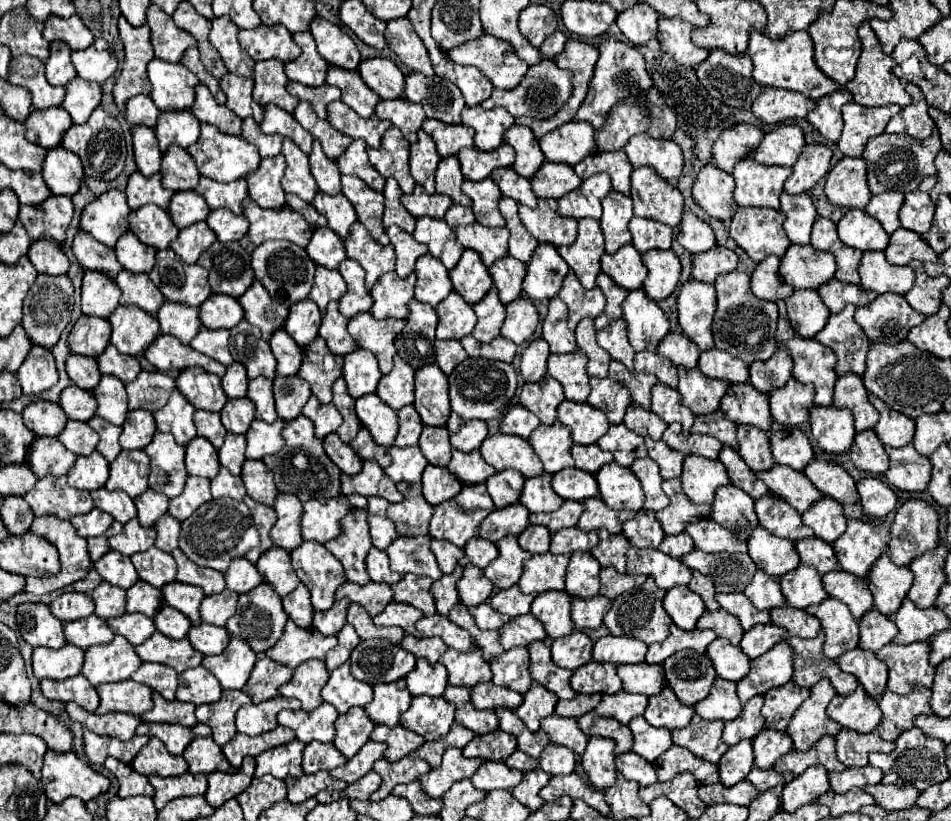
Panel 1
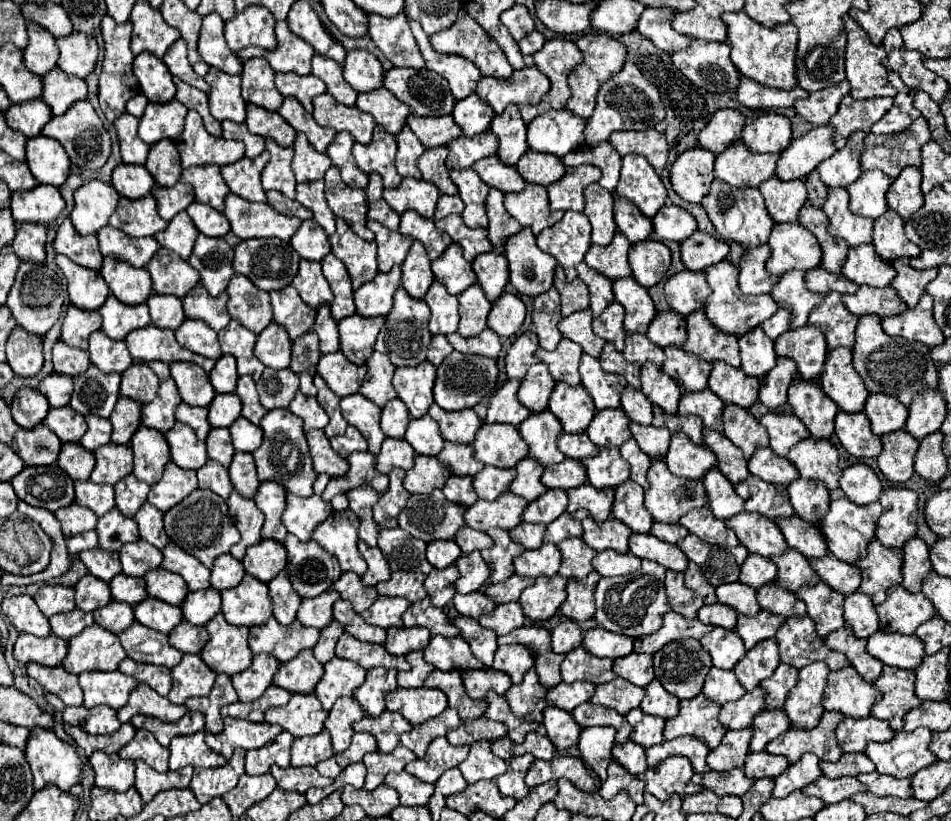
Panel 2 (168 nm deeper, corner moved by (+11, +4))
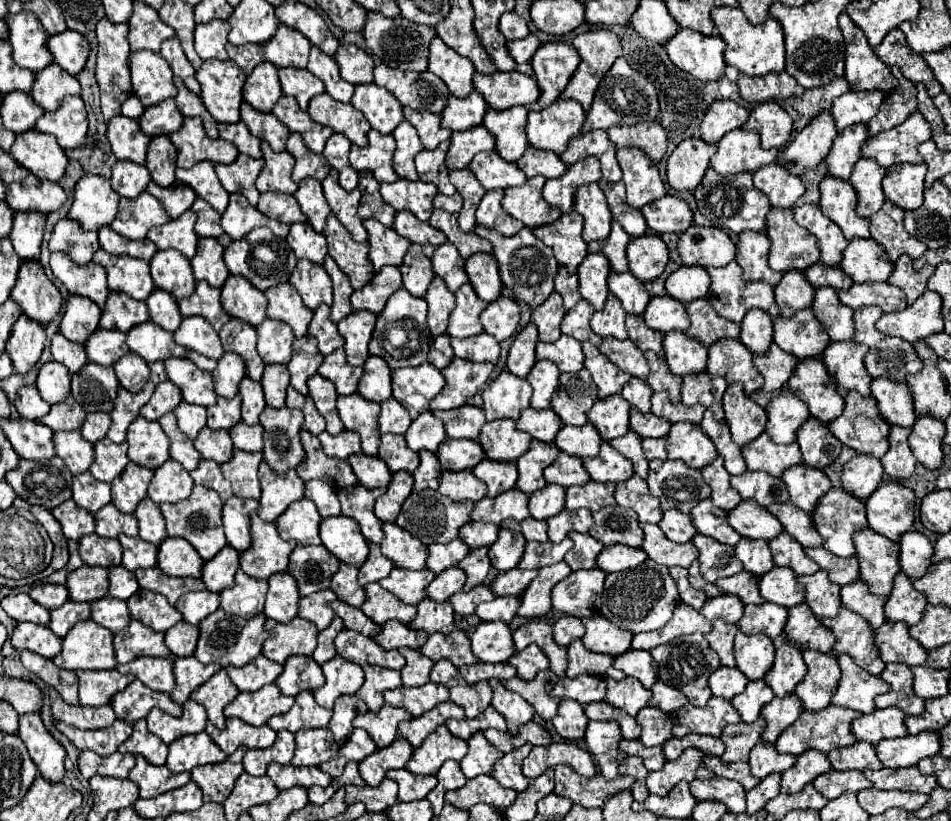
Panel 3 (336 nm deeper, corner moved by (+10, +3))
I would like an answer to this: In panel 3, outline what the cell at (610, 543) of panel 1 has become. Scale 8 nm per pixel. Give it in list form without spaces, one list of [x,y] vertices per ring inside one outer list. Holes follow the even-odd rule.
[[[610,505],[596,511],[594,527],[588,533],[592,533],[604,545],[622,543],[630,547],[640,547],[644,539],[644,531],[640,529],[638,515],[632,509],[620,505]]]

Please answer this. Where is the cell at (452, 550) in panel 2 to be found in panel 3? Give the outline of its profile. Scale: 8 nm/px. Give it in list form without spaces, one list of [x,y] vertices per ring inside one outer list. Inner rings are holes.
[[[454,539],[454,541],[446,543],[446,545],[434,543],[434,545],[428,545],[426,567],[438,575],[448,567],[458,565],[468,553],[470,553],[470,547],[466,543],[462,543],[460,539]]]

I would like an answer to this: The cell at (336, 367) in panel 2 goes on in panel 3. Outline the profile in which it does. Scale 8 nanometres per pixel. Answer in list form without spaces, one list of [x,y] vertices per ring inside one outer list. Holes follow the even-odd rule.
[[[338,349],[332,355],[324,357],[324,363],[318,367],[318,373],[334,383],[338,395],[352,395],[356,393],[358,379],[362,377],[362,367],[348,365],[344,349]]]

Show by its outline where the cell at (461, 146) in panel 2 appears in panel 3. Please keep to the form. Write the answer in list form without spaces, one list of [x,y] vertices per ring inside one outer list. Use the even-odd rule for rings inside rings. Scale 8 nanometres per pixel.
[[[470,127],[466,131],[454,131],[450,137],[450,149],[446,153],[448,169],[466,169],[472,157],[480,151],[494,149],[494,137],[486,127]]]

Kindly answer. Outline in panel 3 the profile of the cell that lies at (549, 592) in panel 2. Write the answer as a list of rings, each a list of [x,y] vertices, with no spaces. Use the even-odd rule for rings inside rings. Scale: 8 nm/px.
[[[562,561],[558,565],[550,565],[550,567],[544,567],[538,577],[526,587],[524,595],[522,595],[522,603],[520,603],[520,609],[518,609],[518,615],[520,617],[528,617],[528,619],[536,619],[536,617],[542,617],[546,615],[550,609],[552,609],[552,603],[550,603],[550,591],[552,587],[562,581],[564,577],[568,577],[572,573],[572,569]]]

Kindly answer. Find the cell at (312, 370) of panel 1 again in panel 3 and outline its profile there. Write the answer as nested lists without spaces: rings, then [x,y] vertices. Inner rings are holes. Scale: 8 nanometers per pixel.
[[[306,335],[302,339],[294,341],[294,351],[292,351],[292,359],[288,363],[288,371],[290,371],[290,385],[306,395],[308,387],[306,381],[316,373],[316,369],[320,367],[320,363],[324,361],[322,353],[318,351],[318,343],[314,337]]]

